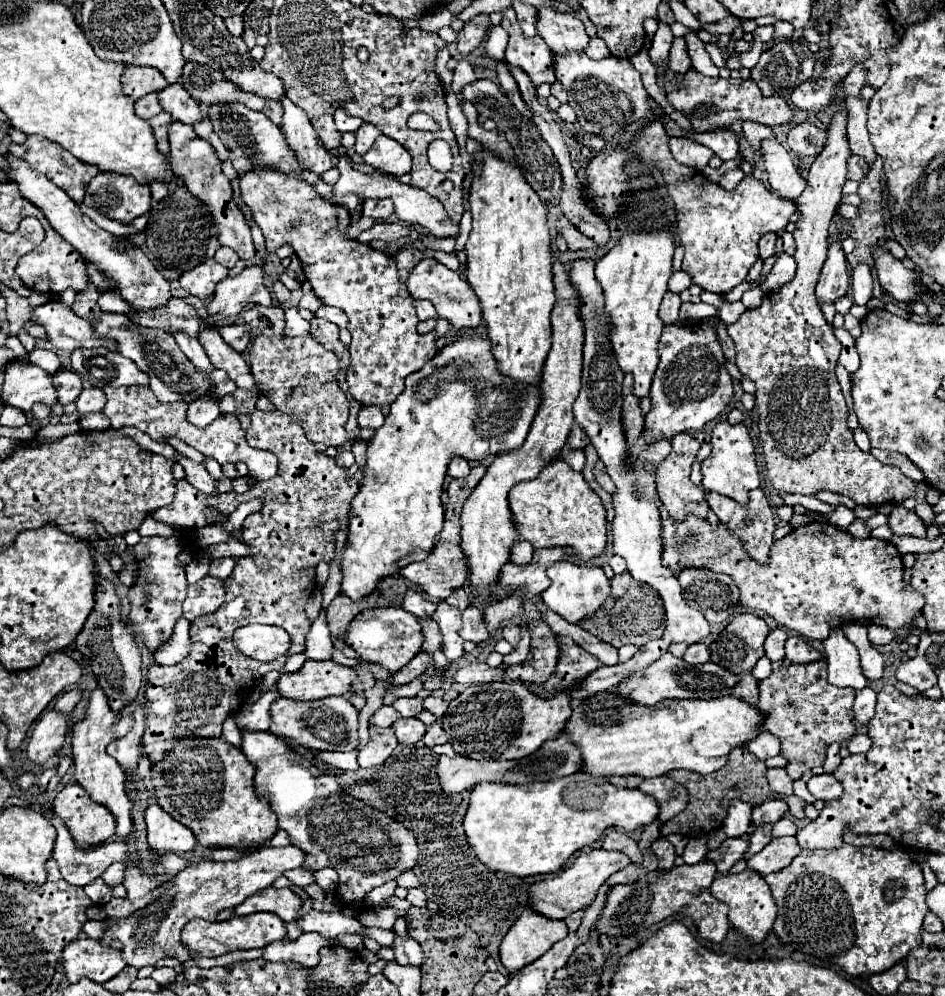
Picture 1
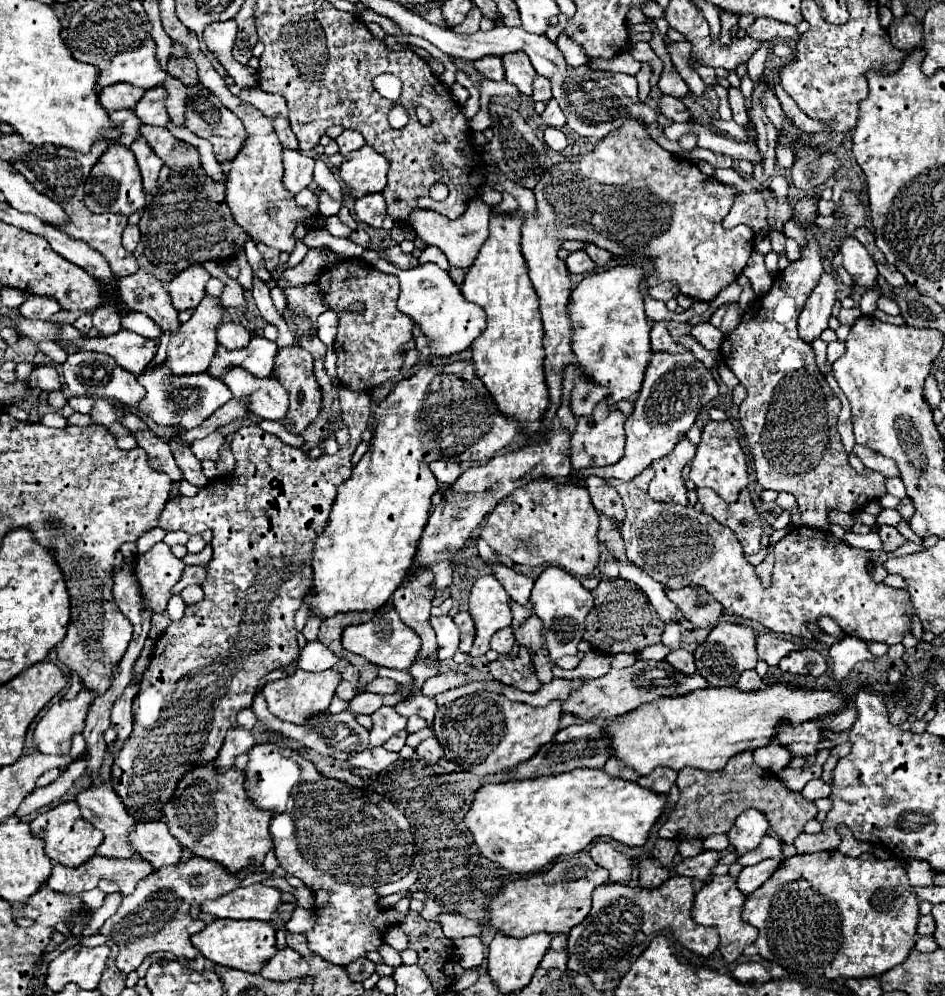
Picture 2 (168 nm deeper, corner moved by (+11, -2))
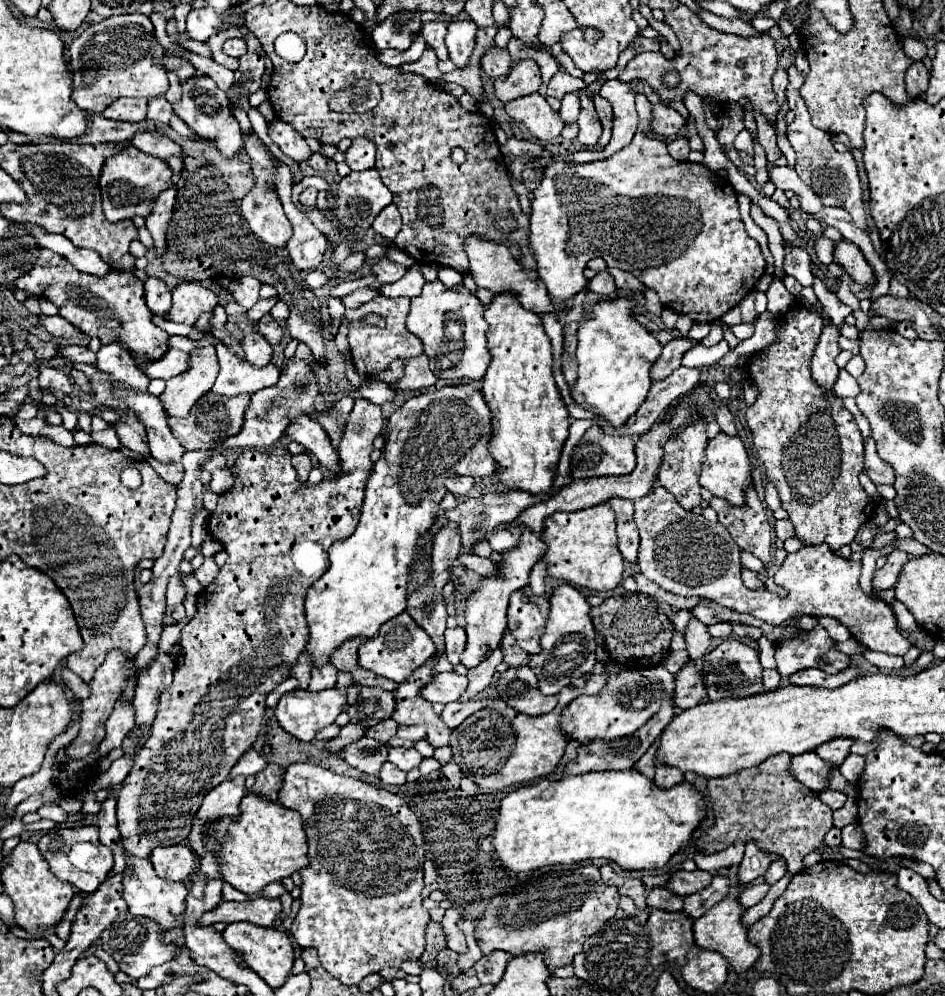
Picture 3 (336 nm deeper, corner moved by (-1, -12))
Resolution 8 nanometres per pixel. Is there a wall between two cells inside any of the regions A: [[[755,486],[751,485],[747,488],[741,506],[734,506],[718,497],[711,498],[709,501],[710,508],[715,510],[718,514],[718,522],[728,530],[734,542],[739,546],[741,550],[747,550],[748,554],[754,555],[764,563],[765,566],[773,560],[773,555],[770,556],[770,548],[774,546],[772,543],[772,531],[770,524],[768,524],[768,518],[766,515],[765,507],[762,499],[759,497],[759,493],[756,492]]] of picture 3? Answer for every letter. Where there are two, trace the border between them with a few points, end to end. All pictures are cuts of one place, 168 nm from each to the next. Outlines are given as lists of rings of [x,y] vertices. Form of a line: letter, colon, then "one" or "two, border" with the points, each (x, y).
A: one

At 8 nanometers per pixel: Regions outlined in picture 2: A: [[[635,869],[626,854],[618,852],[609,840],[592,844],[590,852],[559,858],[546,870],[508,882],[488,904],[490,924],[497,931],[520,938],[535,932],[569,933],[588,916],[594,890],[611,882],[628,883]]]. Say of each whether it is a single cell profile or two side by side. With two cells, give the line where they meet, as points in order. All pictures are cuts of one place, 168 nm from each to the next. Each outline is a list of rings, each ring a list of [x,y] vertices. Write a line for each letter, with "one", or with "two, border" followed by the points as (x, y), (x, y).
A: two, border (589, 853), (588, 855), (607, 871), (609, 880)

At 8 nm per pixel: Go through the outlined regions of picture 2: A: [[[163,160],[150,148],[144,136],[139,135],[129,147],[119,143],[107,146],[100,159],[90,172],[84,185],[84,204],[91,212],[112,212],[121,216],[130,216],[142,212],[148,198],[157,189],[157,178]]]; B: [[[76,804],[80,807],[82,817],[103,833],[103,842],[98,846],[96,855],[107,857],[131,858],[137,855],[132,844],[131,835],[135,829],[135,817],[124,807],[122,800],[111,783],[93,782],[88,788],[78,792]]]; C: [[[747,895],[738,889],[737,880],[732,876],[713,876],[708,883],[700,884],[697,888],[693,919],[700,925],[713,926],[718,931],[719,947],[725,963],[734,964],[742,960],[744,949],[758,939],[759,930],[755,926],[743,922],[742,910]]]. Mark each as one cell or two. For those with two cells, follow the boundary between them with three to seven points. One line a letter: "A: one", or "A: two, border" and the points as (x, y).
A: two, border (129, 147), (135, 157), (142, 178), (143, 192), (146, 197)
B: one
C: one

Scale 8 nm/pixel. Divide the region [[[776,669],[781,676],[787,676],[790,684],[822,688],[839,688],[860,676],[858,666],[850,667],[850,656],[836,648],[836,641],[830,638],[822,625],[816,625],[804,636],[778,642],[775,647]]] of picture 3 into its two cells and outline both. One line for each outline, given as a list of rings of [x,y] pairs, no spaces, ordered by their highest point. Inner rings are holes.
[[[816,625],[804,636],[778,642],[775,662],[775,670],[784,677],[809,668],[835,675],[850,667],[850,656],[836,648],[836,641],[822,625]]]
[[[858,666],[848,667],[844,672],[831,675],[824,673],[820,669],[809,668],[808,670],[801,670],[801,672],[795,672],[790,676],[787,676],[790,684],[796,686],[813,686],[822,688],[839,688],[851,680],[855,680],[860,676],[860,670]]]

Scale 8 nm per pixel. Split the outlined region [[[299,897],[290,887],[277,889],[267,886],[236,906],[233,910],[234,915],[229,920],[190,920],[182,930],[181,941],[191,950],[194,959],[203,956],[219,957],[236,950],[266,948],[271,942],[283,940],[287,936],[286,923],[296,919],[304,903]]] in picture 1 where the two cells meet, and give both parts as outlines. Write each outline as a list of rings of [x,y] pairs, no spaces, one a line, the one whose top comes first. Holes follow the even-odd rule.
[[[267,886],[245,898],[233,912],[238,916],[268,912],[278,916],[281,921],[289,923],[296,919],[304,903],[299,897],[290,887],[277,889],[274,886]]]
[[[255,912],[248,916],[232,915],[229,920],[209,922],[194,919],[187,922],[181,933],[181,941],[191,950],[192,958],[216,957],[235,952],[236,950],[251,950],[266,948],[271,942],[283,940],[287,936],[286,923],[275,914]]]

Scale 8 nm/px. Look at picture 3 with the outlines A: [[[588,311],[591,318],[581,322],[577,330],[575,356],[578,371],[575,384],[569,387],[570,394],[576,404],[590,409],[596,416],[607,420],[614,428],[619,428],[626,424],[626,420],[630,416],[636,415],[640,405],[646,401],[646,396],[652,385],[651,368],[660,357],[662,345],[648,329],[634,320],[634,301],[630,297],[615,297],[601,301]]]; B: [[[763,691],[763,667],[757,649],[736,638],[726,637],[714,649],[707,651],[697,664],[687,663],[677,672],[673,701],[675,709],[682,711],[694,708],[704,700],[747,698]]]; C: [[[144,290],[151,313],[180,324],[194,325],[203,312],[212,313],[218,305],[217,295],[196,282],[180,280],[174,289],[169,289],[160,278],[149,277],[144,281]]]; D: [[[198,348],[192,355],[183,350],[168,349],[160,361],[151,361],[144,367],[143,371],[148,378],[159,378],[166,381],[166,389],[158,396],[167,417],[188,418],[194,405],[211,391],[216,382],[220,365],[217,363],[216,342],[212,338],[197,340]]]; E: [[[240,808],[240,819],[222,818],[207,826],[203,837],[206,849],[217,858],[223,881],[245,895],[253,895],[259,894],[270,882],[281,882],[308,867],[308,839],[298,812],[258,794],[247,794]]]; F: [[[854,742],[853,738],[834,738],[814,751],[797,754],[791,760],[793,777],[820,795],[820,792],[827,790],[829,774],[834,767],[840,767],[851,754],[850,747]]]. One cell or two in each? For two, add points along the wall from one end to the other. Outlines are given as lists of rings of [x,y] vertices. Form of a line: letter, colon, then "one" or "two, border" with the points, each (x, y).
A: one
B: two, border (697, 663), (698, 673), (707, 699)
C: two, border (171, 289), (171, 303), (168, 306), (165, 317)
D: two, border (189, 355), (187, 368), (182, 373), (166, 381)
E: one
F: two, border (813, 751), (824, 760), (834, 766)

